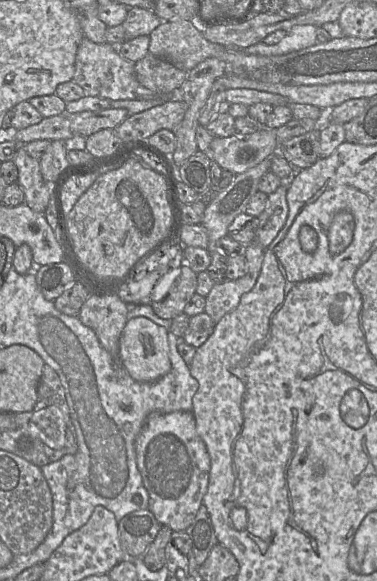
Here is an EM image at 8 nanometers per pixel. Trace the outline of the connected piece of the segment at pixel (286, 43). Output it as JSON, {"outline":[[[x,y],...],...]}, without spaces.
{"outline":[[[296,25],[287,32],[280,42],[268,45],[262,41],[245,48],[244,51],[263,56],[278,56],[298,51],[317,43],[316,29],[317,27],[314,25]]]}

